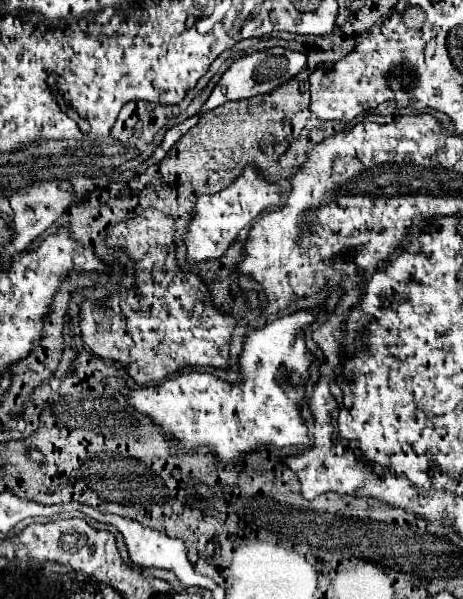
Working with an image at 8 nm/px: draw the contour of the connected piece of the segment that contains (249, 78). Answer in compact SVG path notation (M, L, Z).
M272 47L266 51L256 51L250 53L238 61L234 61L226 73L222 75L220 81L226 81L228 87L228 101L238 101L238 99L250 99L254 95L260 93L268 93L276 87L280 87L282 83L286 83L288 79L292 79L294 75L298 75L304 67L306 67L308 57L304 53L292 51L292 49L284 49L284 47Z

